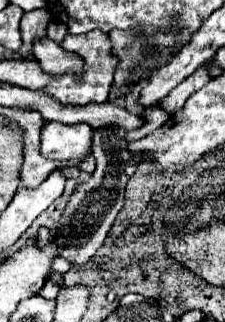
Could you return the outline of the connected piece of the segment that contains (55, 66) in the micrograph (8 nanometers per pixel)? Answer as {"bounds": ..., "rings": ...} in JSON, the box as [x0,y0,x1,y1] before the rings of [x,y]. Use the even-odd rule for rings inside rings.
{"bounds":[34,38,84,78],"rings":[[[50,38],[34,42],[34,58],[40,62],[40,68],[52,76],[72,74],[74,78],[82,78],[84,74],[84,60]]]}

